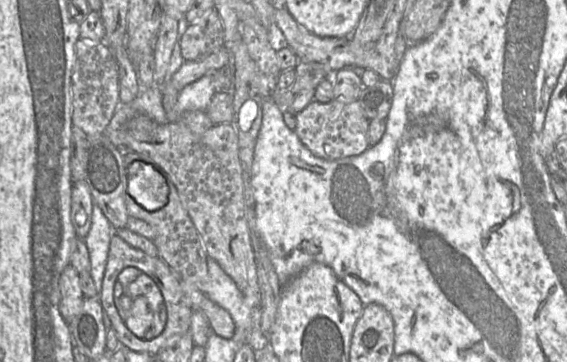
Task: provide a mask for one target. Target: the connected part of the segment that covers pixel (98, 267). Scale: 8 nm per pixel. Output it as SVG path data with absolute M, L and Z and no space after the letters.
M93 200L91 227L88 235L84 238L84 242L89 253L90 275L98 291L97 298L99 298L99 292L102 288L110 241L114 232L115 228Z

